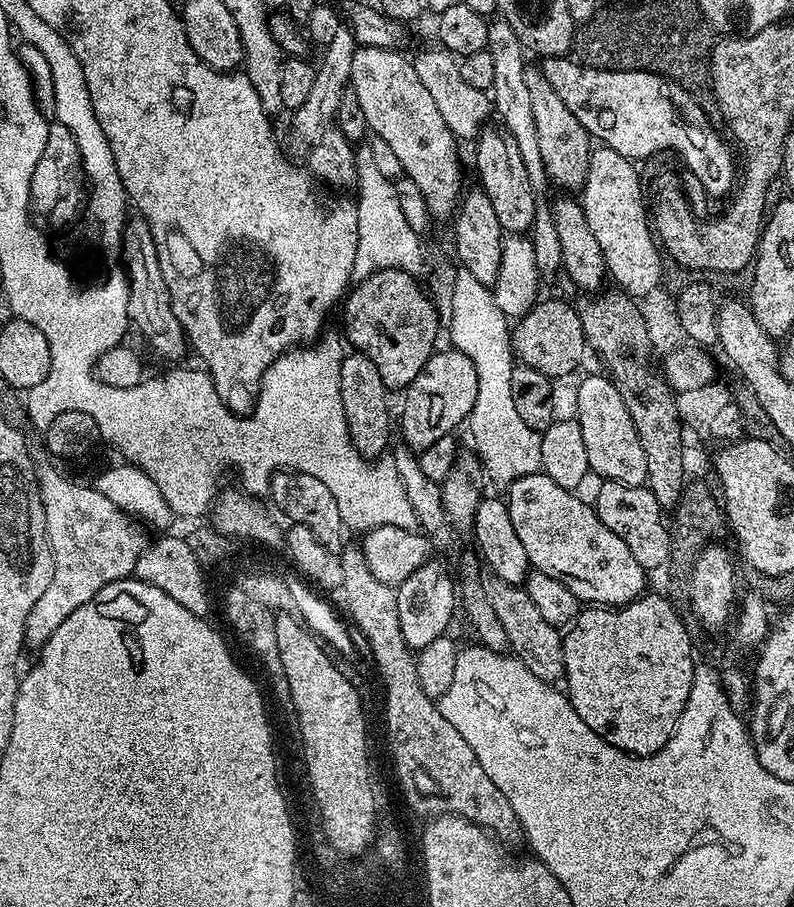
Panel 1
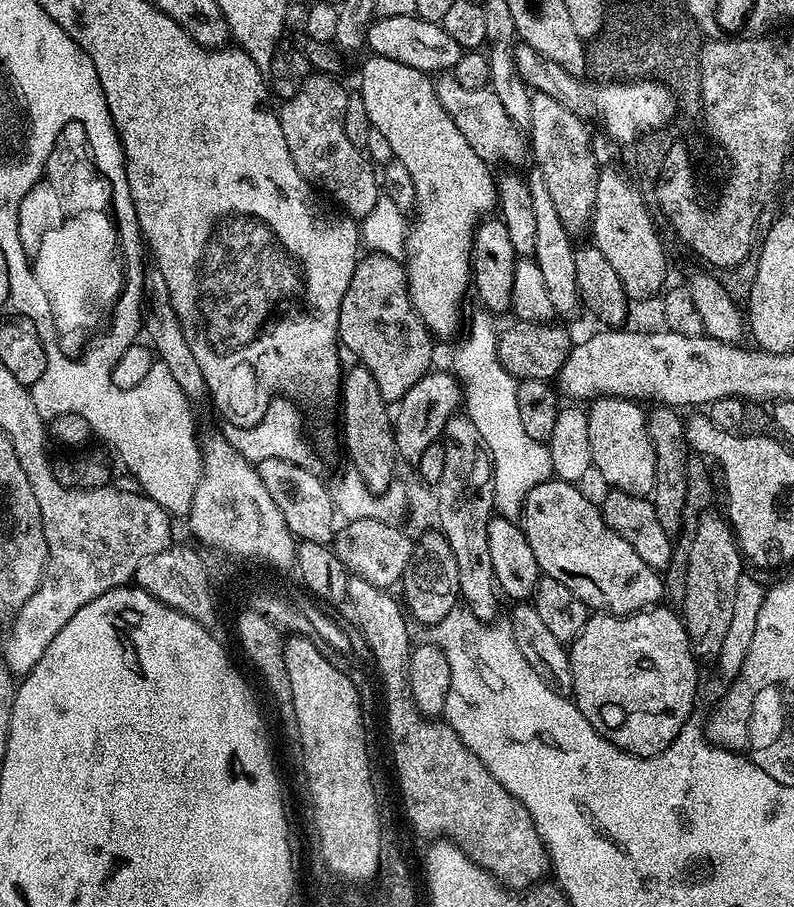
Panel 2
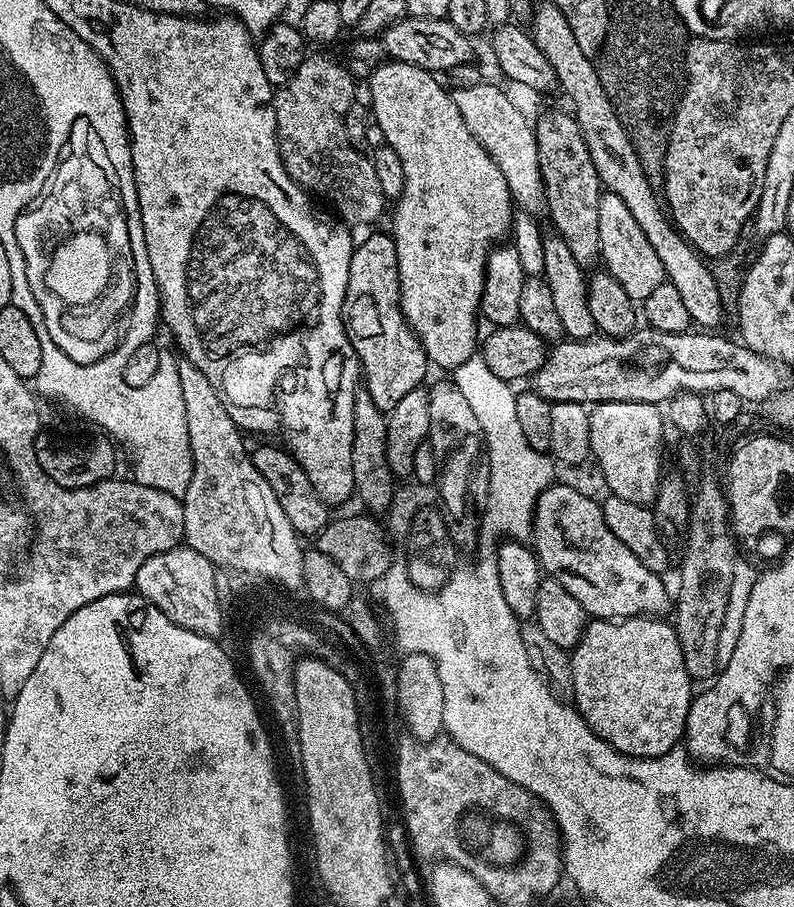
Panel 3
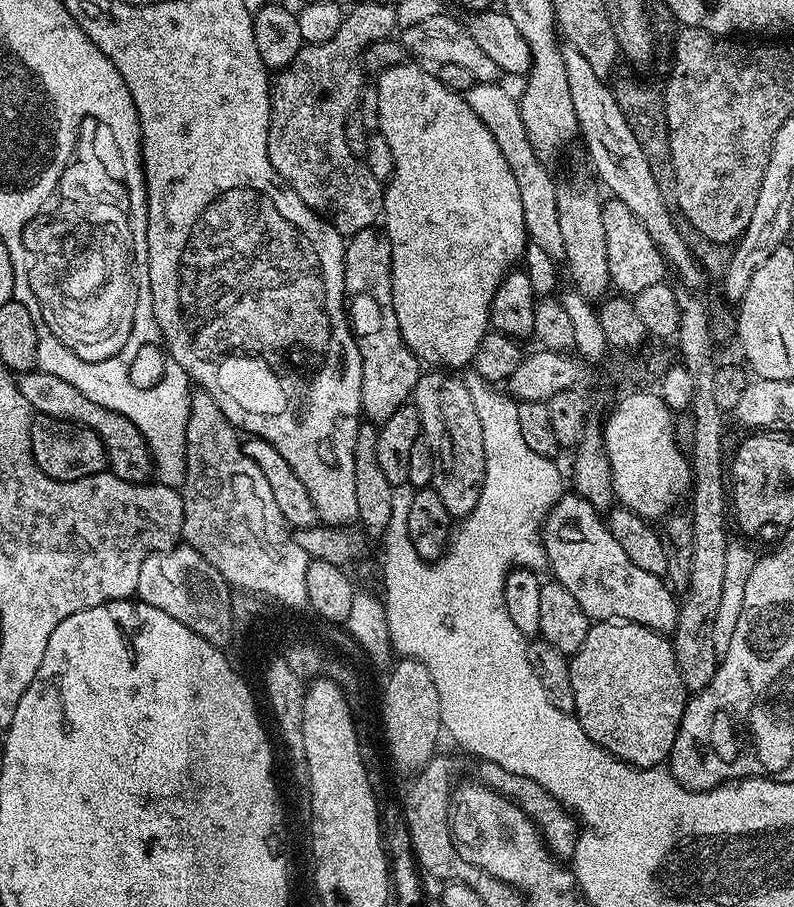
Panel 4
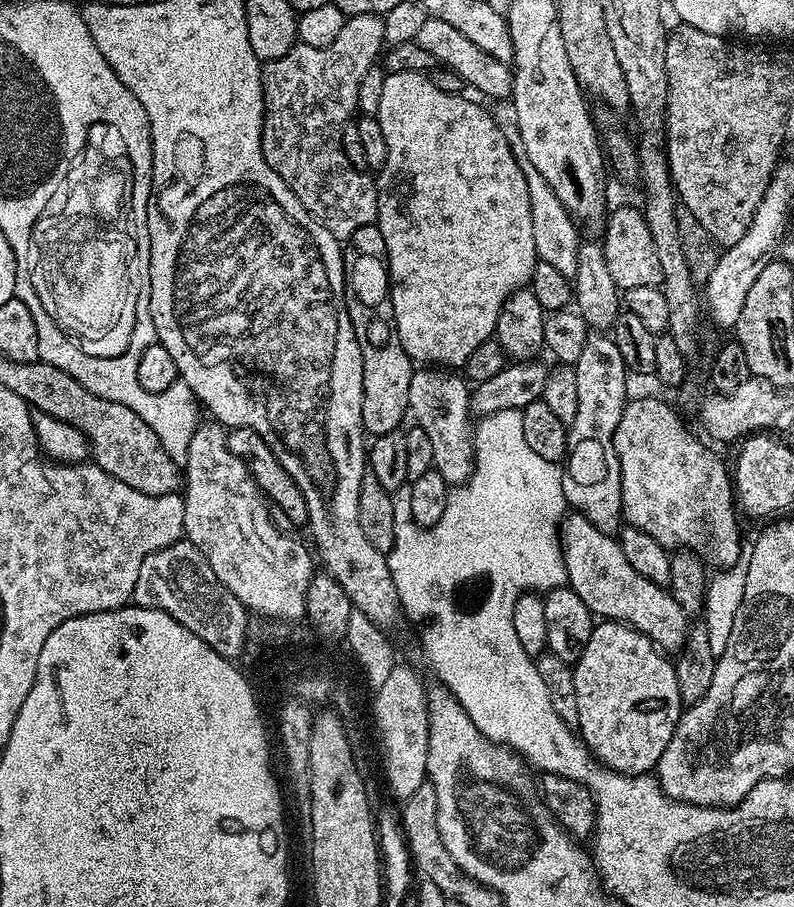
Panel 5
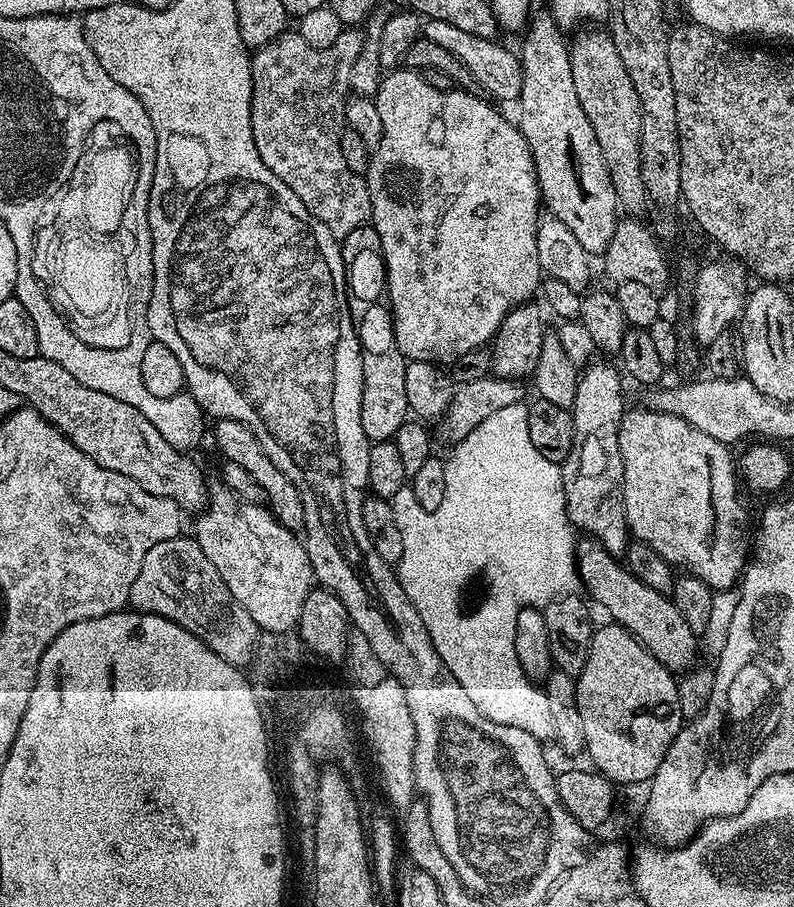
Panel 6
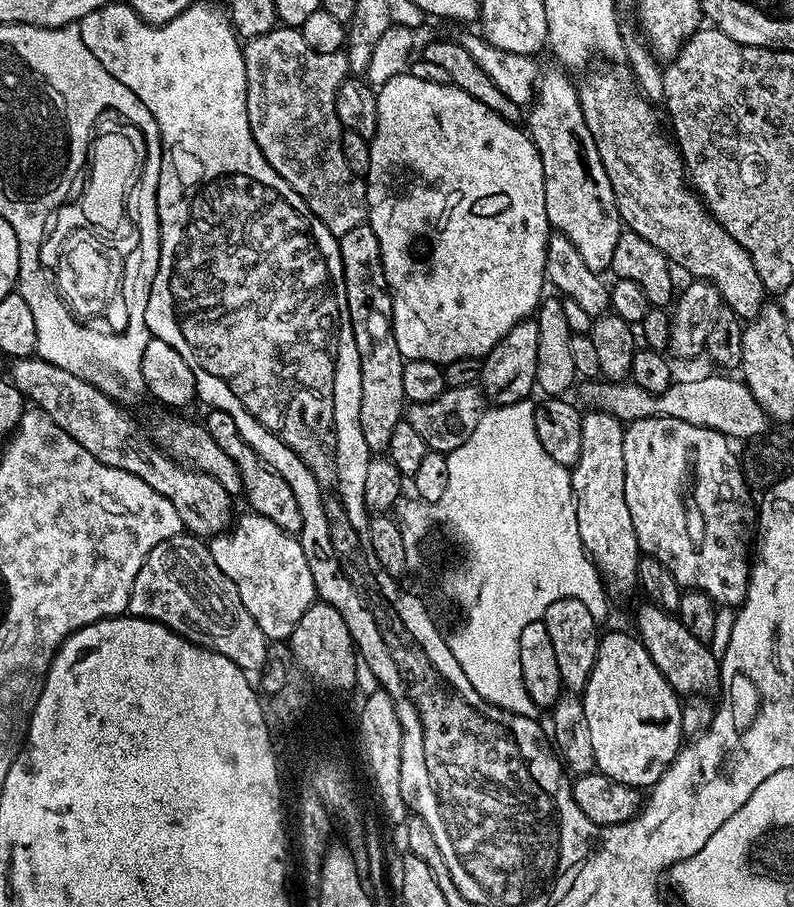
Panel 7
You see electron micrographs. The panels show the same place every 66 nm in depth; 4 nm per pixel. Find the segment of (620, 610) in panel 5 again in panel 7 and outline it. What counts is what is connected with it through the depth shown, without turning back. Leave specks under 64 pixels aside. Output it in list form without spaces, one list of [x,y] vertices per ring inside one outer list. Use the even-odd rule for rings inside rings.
[[[647,602],[641,603],[642,606],[636,612],[635,635],[646,646],[650,658],[654,658],[654,666],[662,670],[662,678],[670,682],[672,689],[681,697],[705,696],[716,688],[721,687],[720,682],[720,662],[711,653],[709,645],[698,642],[686,626],[673,613],[659,608],[656,604]]]

